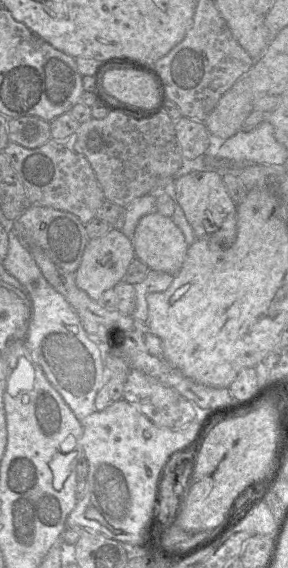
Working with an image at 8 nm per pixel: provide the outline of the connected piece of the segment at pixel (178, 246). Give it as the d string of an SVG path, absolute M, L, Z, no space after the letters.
M154 211L143 216L133 236L135 256L150 270L175 275L183 265L188 245L172 218Z

